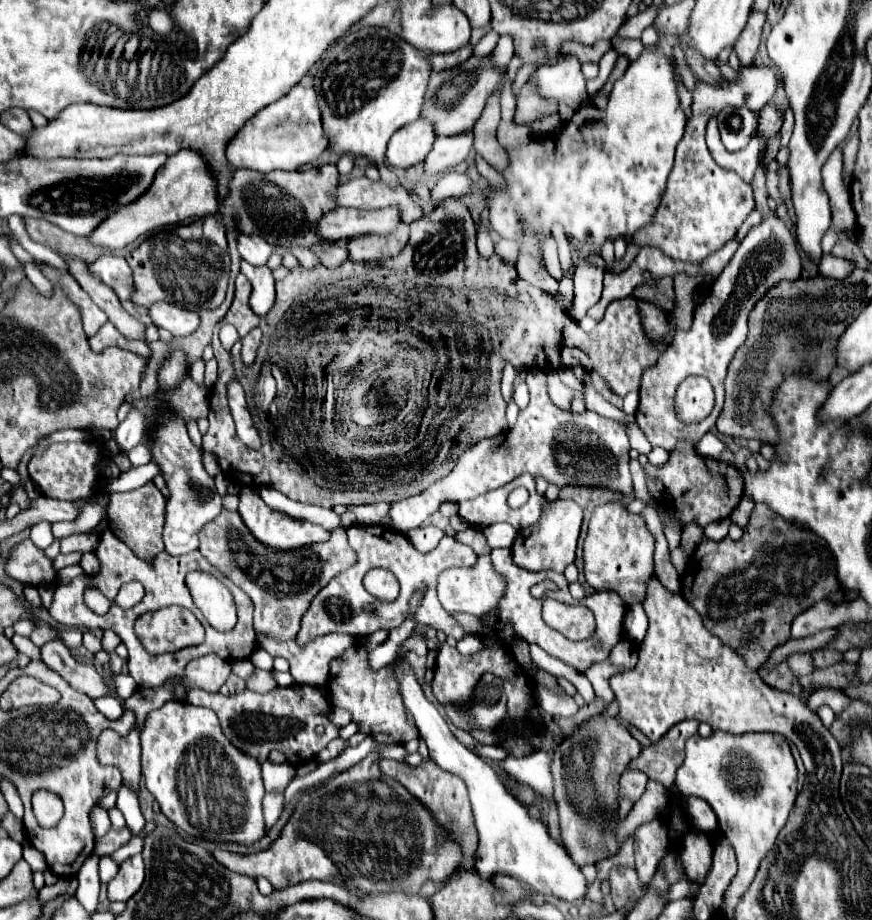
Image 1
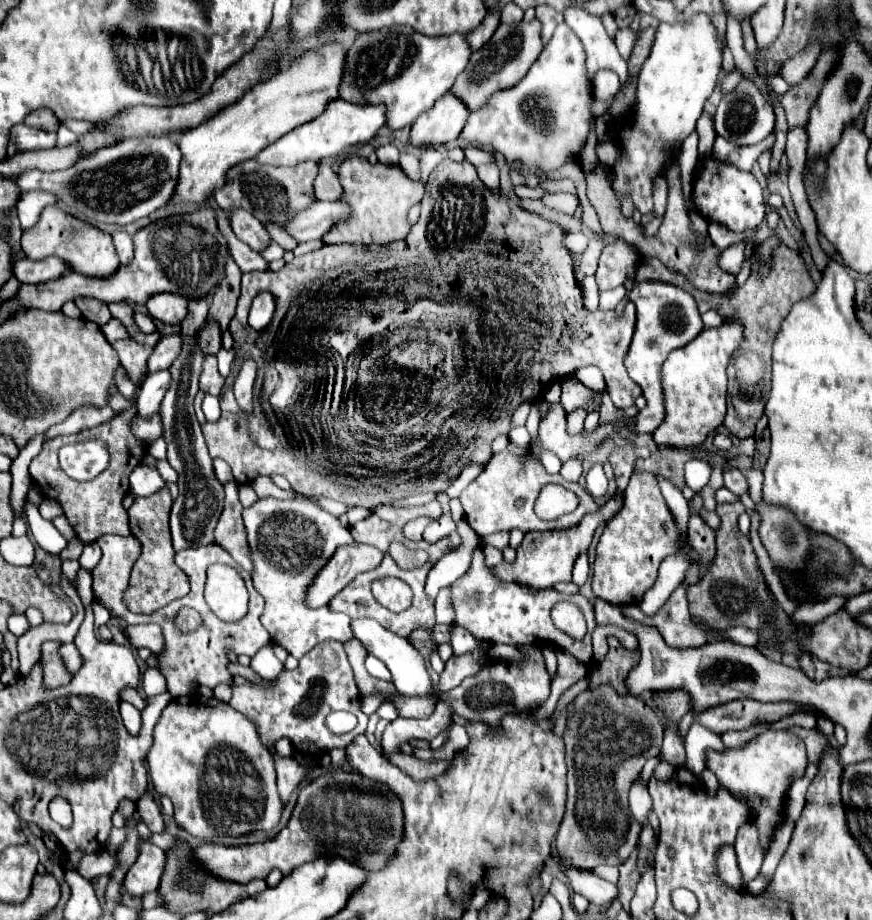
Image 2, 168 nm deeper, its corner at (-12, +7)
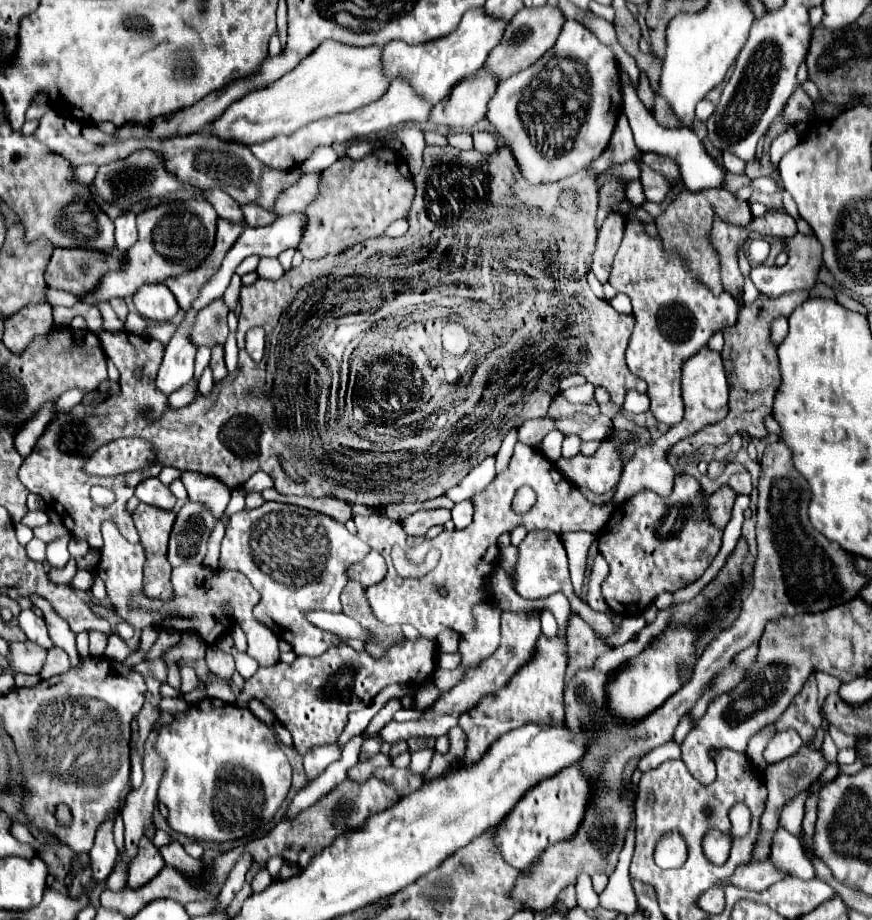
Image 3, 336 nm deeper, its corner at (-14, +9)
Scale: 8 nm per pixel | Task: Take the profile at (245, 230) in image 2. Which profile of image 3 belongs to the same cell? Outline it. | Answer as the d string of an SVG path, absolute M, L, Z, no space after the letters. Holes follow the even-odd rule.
M207 190L207 202L217 210L217 214L227 220L227 222L235 222L235 224L245 224L245 216L241 212L241 206L223 190Z

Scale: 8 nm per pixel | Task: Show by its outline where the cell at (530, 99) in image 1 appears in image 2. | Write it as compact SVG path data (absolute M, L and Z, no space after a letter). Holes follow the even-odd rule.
M561 24L557 26L553 38L519 84L495 92L483 108L469 114L467 126L461 132L461 140L473 146L491 146L493 150L505 156L509 166L525 164L525 168L533 168L533 176L537 176L539 180L547 180L549 172L579 158L579 152L587 144L591 132L591 104L593 84L587 76L583 44L567 24Z

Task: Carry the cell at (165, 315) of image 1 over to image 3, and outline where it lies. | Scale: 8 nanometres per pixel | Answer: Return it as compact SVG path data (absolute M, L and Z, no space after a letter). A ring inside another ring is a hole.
M147 284L133 296L137 312L153 322L169 322L181 308L165 284Z

